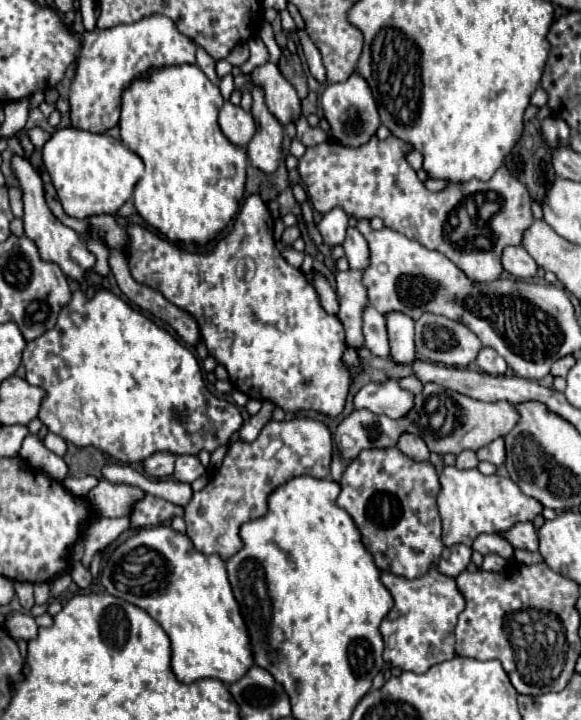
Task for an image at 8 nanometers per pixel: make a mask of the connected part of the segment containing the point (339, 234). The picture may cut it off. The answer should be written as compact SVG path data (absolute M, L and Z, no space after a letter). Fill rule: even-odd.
M335 207L329 213L325 213L321 223L317 225L317 229L319 229L321 237L323 237L323 243L331 245L331 247L343 243L347 227L349 227L349 217L341 207Z

